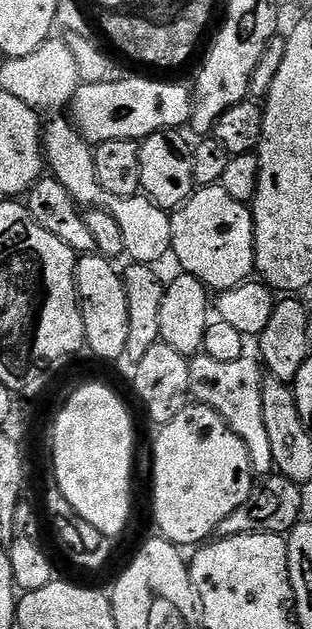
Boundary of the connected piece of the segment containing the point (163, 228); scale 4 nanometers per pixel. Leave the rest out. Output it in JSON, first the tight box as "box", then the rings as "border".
{"box":[43,120,173,266],"border":[[[72,120],[53,121],[44,126],[43,148],[47,169],[52,176],[57,178],[63,187],[67,187],[69,196],[81,207],[96,207],[112,213],[118,221],[123,235],[125,252],[138,265],[156,266],[166,256],[170,256],[173,244],[171,243],[170,214],[166,210],[154,205],[148,197],[138,195],[136,197],[112,197],[97,181],[97,177],[91,172],[93,168],[93,149],[81,140],[80,133],[73,127]]]}

